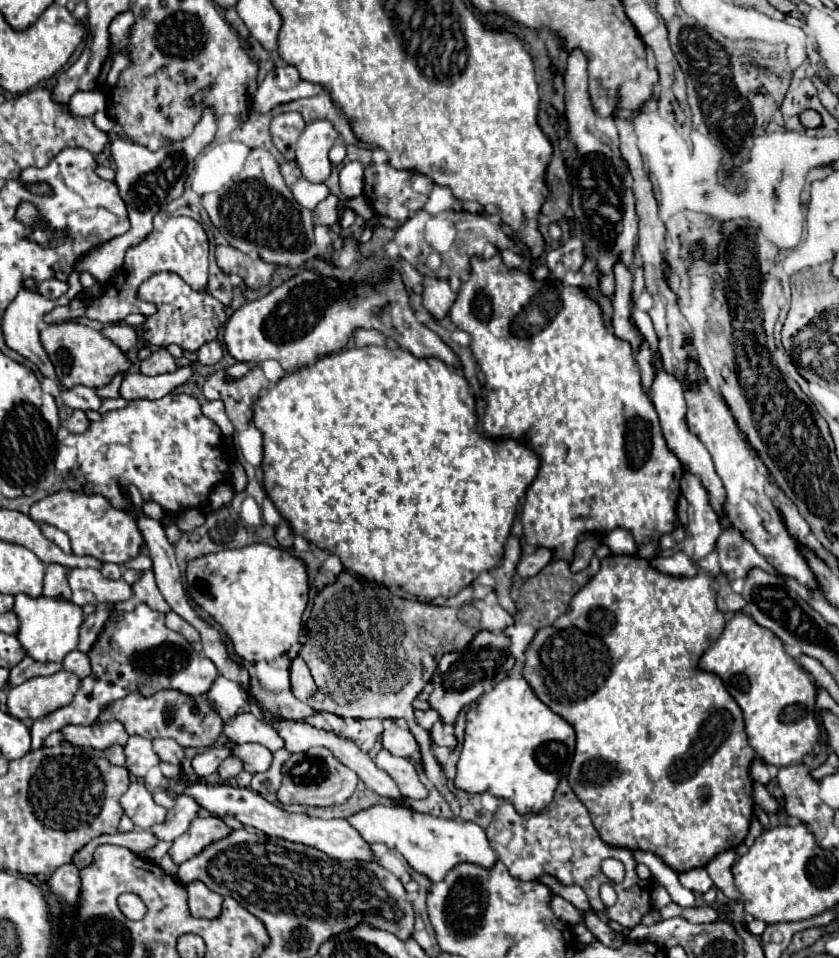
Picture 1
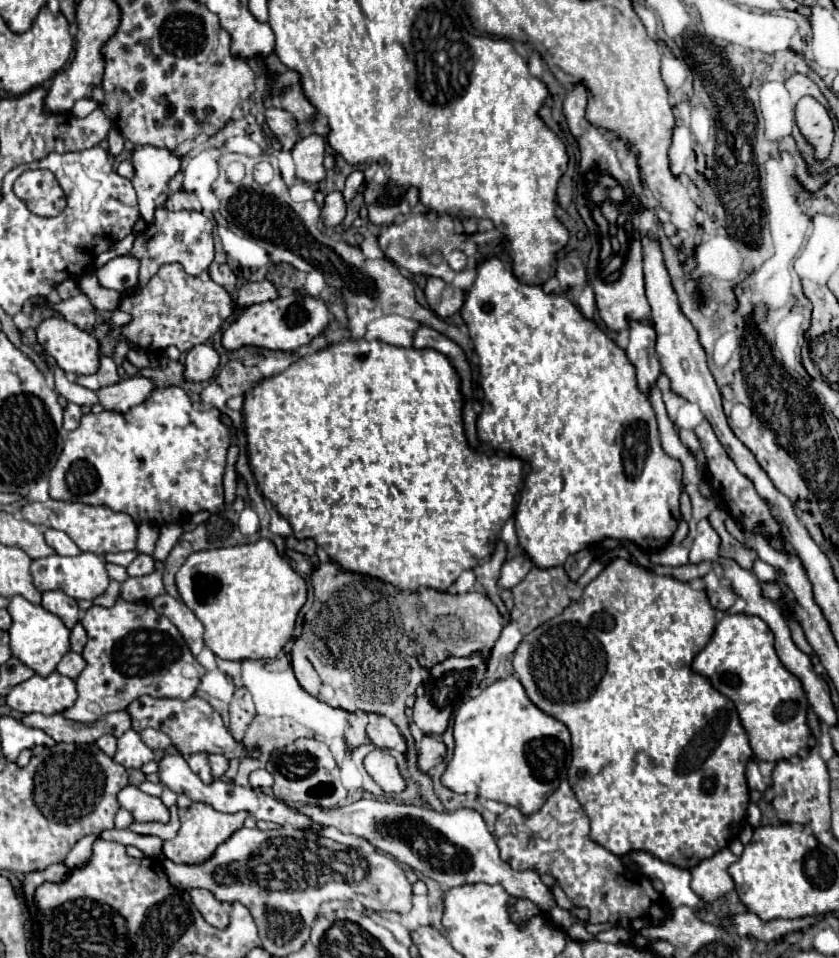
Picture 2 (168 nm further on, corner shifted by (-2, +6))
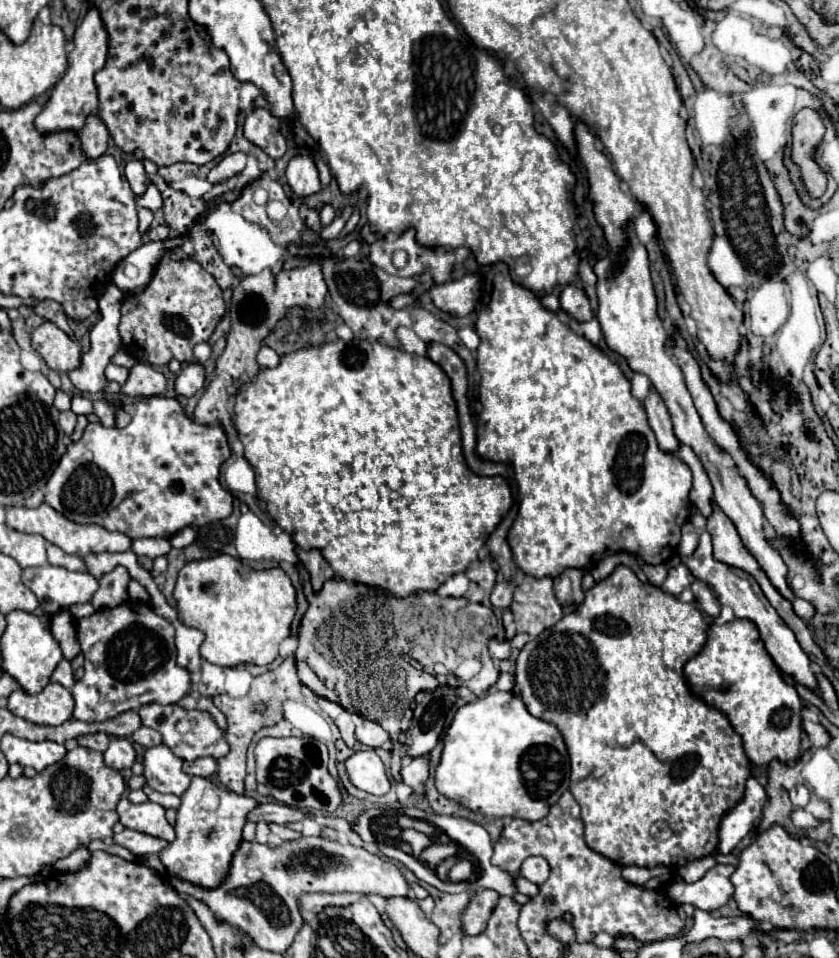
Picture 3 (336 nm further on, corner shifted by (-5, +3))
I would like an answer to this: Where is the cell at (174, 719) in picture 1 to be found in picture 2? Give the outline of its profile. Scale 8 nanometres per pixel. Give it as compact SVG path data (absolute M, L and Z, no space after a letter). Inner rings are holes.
M143 695L135 699L129 707L127 713L133 719L133 729L141 731L147 727L161 729L165 735L169 735L171 743L179 749L181 755L193 755L193 753L223 753L229 759L235 757L247 757L253 755L257 757L259 751L247 751L241 743L233 739L233 735L223 727L221 715L201 697L191 697L187 701L181 699L153 699L149 695Z

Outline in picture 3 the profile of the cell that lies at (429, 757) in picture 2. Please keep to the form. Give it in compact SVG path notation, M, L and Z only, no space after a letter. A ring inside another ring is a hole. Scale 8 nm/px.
M428 756L404 758L400 774L402 774L404 784L414 788L414 792L422 792L424 790L424 782L430 776L430 760L428 760Z

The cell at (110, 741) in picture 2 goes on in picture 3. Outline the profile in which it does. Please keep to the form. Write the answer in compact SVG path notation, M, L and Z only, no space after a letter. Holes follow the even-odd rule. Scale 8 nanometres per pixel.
M98 732L98 734L90 734L90 736L80 736L78 738L78 744L80 746L86 746L86 748L92 748L92 750L98 750L98 752L106 752L108 740L110 740L108 734Z

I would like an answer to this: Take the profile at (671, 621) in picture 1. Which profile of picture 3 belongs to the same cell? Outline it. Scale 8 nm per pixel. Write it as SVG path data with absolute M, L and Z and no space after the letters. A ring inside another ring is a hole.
M618 566L606 580L598 582L594 588L586 592L586 598L582 606L566 614L560 622L556 622L552 628L544 630L540 636L532 638L518 654L516 658L516 684L520 688L520 696L528 708L528 712L536 718L542 718L546 722L552 722L560 728L564 742L568 746L570 754L570 792L576 798L576 802L582 806L582 820L584 820L584 838L586 844L616 862L618 866L646 866L654 868L658 864L668 868L680 868L688 862L700 860L704 856L710 856L718 848L718 826L722 816L732 810L742 798L746 790L746 780L750 776L750 760L742 748L742 738L730 724L724 712L716 710L702 698L698 698L686 678L684 678L684 664L694 658L706 644L710 624L706 622L704 612L696 606L696 602L682 602L678 596L672 596L664 592L660 586L652 586L650 582L640 582L636 574L628 566ZM648 754L654 754L656 758L650 758ZM660 822L668 824L668 828L658 828ZM666 830L666 832L664 832Z

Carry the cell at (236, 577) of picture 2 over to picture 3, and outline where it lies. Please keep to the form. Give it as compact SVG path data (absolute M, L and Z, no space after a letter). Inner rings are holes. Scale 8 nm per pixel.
M230 554L188 562L178 574L174 598L178 602L176 608L180 612L180 620L188 626L200 628L206 634L200 646L202 658L218 666L238 666L246 662L266 666L274 662L278 658L280 642L290 636L290 626L296 614L296 590L290 576L282 568L250 570Z

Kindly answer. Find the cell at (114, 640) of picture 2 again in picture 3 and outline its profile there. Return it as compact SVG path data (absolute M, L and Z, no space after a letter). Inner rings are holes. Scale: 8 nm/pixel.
M124 602L116 608L104 608L76 624L78 640L84 652L84 676L74 684L72 696L76 700L74 718L84 722L104 722L126 710L138 710L140 704L176 704L190 692L190 672L176 664L174 626L158 616L148 604Z

